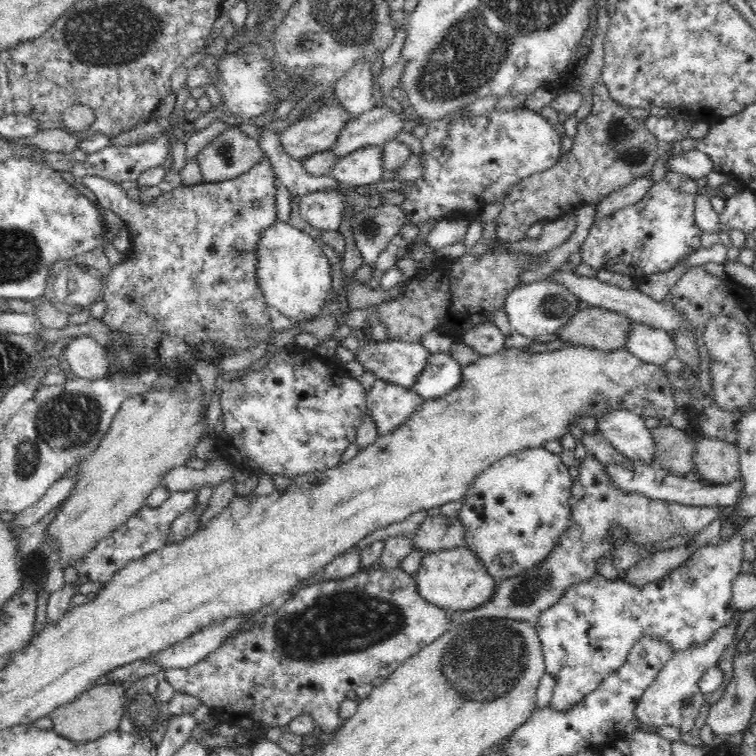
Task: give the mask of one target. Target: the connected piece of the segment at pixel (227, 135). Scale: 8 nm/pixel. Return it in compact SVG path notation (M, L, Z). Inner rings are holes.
M232 126L221 130L196 157L203 181L222 182L252 169L264 155L258 139L254 140Z

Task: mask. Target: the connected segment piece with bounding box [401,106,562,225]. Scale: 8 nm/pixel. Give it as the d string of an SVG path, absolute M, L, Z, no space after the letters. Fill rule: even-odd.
M518 107L509 111L492 109L488 116L464 117L455 121L448 138L431 152L425 154L424 172L417 178L411 187L402 191L405 199L402 209L408 215L412 224L422 224L427 220L448 219L450 215L468 223L479 219L487 204L505 198L510 186L520 182L522 178L531 174L549 169L561 158L561 138L548 120L542 117L538 111L532 111L526 107Z

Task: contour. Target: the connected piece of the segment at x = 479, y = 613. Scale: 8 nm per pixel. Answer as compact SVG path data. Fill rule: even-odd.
M586 453L584 460L578 462L578 476L571 486L570 503L570 524L565 533L559 538L559 543L535 566L523 570L523 573L511 576L496 582L494 596L485 606L468 611L451 612L450 624L458 621L471 621L476 618L508 618L517 621L529 621L534 624L542 611L549 610L560 601L566 594L566 590L590 580L598 575L598 564L602 558L612 563L612 533L610 528L617 524L623 532L627 542L633 542L637 546L660 544L664 540L670 540L672 536L690 536L706 528L712 520L718 518L720 510L726 510L720 506L686 506L679 502L654 500L640 493L626 493L620 487L614 485L610 476L606 473L605 467L590 453Z

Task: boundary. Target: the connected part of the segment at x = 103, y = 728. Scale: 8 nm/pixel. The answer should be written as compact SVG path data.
M102 681L80 693L72 702L57 706L47 715L52 719L55 732L60 736L76 743L91 741L119 727L127 698L126 691L120 685Z

